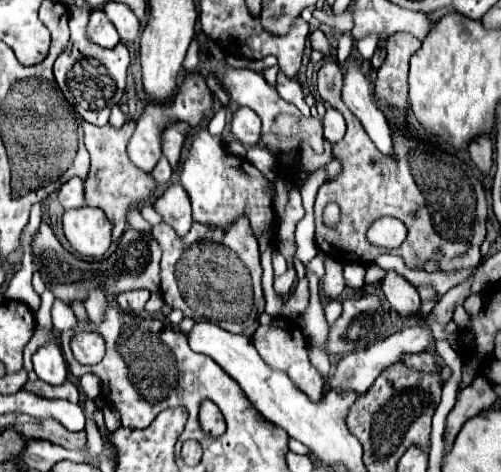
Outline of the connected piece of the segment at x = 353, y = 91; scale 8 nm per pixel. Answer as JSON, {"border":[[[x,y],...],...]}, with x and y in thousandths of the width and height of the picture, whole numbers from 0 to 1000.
{"border":[[[713,133],[693,138],[681,201],[685,201],[689,222],[701,231],[701,239],[721,256],[725,273],[733,278],[733,286],[741,290],[749,311],[764,328],[784,328],[780,269],[776,269],[764,235],[749,218],[741,172],[721,155]]]}

